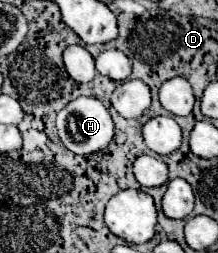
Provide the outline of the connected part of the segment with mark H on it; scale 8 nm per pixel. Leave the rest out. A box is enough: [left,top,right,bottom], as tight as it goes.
[57,96,113,154]

